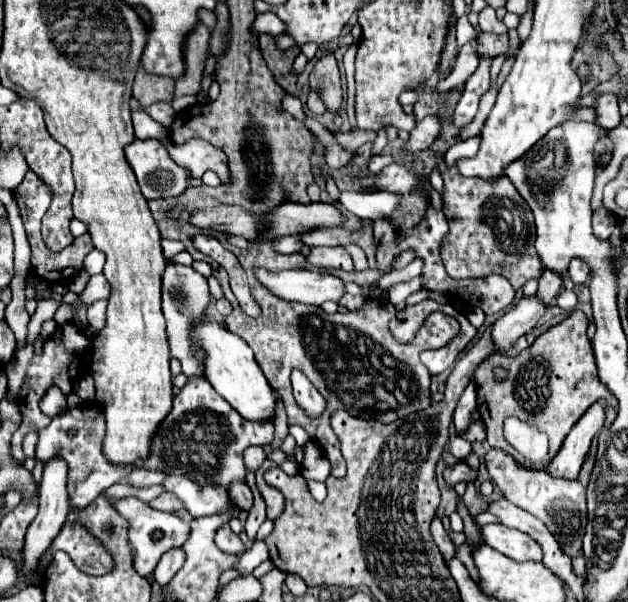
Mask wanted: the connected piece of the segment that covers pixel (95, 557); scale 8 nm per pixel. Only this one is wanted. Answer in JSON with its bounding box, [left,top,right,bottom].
[39,523,115,575]

